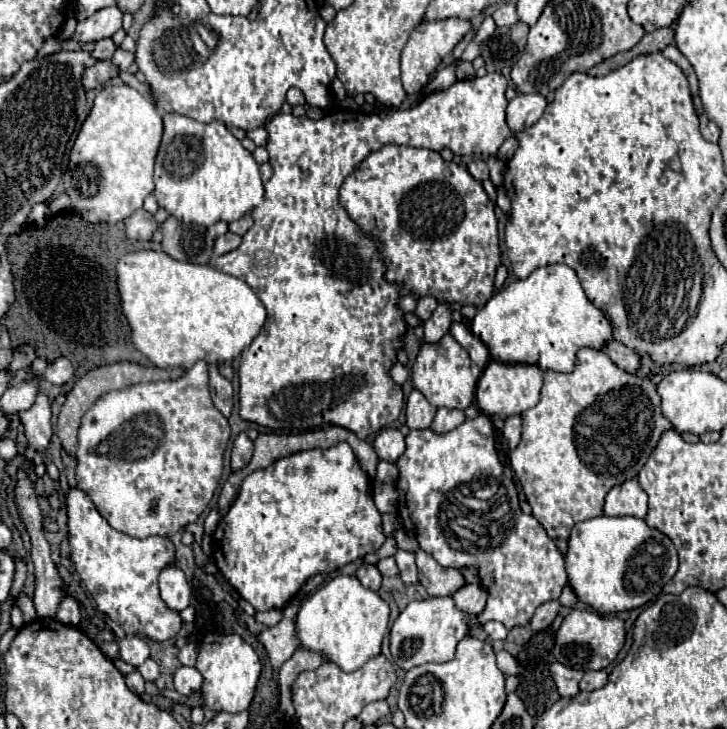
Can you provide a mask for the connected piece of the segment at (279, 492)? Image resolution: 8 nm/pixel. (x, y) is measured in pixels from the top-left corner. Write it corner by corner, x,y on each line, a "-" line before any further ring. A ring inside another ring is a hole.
338,443
330,449
312,449
312,451
294,453
290,457
282,457
282,459
274,461
272,465
268,465
264,469
256,469
250,475
246,475
236,501
230,505
228,513
222,517
222,521
218,523
218,527
212,535
212,549
214,549
214,561
216,561
218,569
232,583
232,587
240,593
240,597
246,599
256,611
270,611
270,609
282,609
298,593
298,589
304,585
304,581
308,577
312,577
316,573
330,573
338,567
344,567
344,565
356,561
358,557
376,551
384,541
386,541
386,537
382,533
382,517
380,517
378,509
374,507
374,501
370,495
370,479
358,465
358,459
354,457
354,451
350,449
350,445

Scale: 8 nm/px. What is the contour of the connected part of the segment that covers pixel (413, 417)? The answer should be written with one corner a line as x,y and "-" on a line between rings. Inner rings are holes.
412,391
406,399
406,423
410,429
428,429
436,415
436,407
420,391

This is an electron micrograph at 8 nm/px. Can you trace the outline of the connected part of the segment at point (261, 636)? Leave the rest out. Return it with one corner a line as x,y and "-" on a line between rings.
298,595
286,609
284,609
284,619
274,625
274,627
268,627
264,629
262,633
258,633
258,641
266,647
268,655
270,655
270,663
274,667
274,681
278,683
278,671
280,667
284,665
284,661
288,661
294,651
298,649
298,637
294,633
296,625
292,621
292,617
296,615
298,607
300,607
300,601
302,601
304,595

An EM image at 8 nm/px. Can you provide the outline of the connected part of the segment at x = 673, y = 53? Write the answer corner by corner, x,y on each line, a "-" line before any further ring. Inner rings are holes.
668,45
668,47
662,51
662,55
668,57
670,61
674,61
674,63
682,69
682,73
686,75
686,79
688,79
688,83
690,83
690,91
692,91
692,95
698,95
698,79
696,79
696,73
694,73
690,61
688,61
688,59
686,59
674,45

